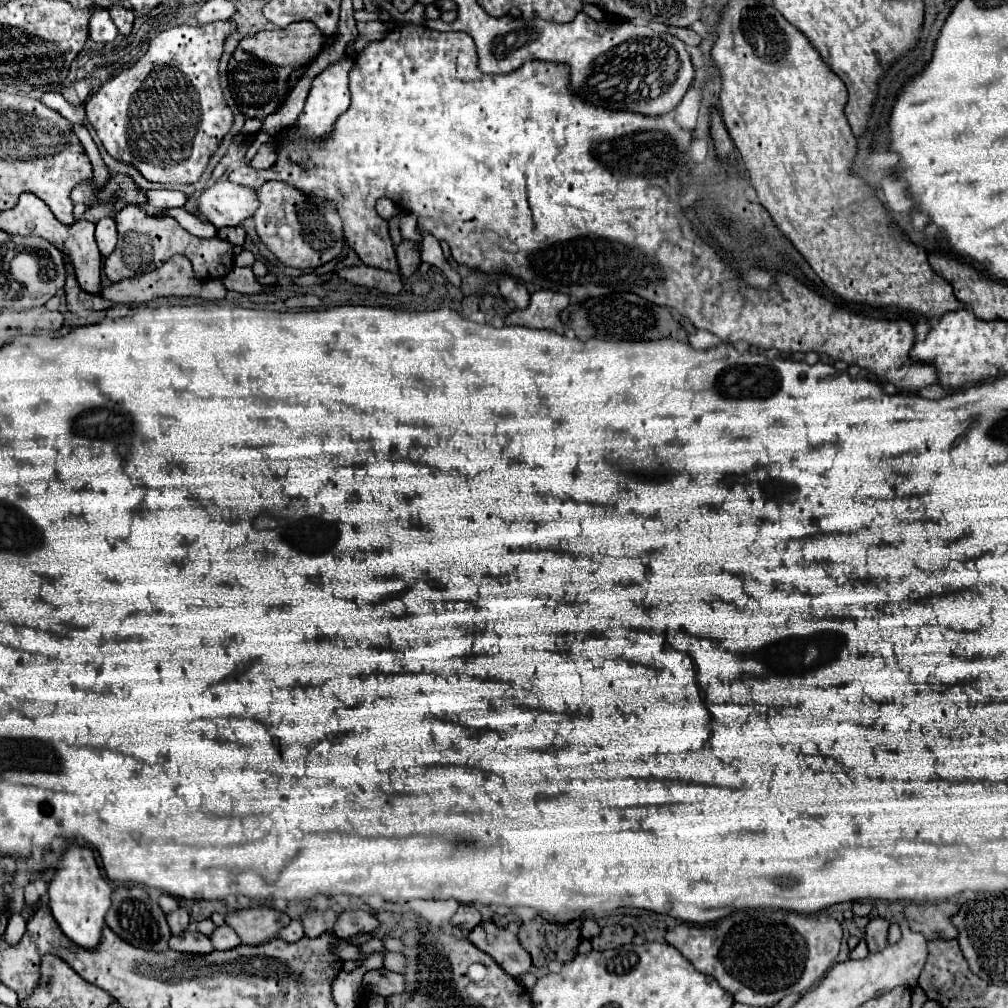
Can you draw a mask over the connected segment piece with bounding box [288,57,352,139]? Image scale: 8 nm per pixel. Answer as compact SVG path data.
M342 57L336 63L328 65L320 75L314 77L312 81L312 89L308 93L304 111L300 113L296 127L288 133L288 139L296 139L300 133L312 139L322 139L330 133L330 127L334 125L334 121L338 119L340 113L344 113L350 105L350 91L348 91L348 71L352 67L352 57Z

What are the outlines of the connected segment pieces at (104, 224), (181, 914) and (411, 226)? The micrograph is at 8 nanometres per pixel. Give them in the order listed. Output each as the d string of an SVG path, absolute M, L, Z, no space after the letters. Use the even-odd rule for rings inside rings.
M104 217L96 223L96 243L104 257L108 257L116 247L116 221L112 217Z
M176 909L176 911L172 911L172 913L168 915L168 925L170 925L170 929L172 929L172 933L174 933L174 935L178 935L178 933L186 931L186 929L188 929L188 925L190 925L188 913L186 913L184 909Z
M402 214L399 216L400 231L403 239L421 241L422 236L417 233L417 218L412 214Z

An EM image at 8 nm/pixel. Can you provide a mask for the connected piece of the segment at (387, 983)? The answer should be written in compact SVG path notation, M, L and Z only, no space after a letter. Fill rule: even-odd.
M378 969L378 971L368 971L364 975L364 987L368 987L372 993L378 993L382 997L390 997L406 991L406 979L400 973Z

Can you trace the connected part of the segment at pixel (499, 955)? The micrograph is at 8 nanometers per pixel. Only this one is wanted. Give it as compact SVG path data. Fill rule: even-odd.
M492 921L476 925L468 939L476 943L478 949L494 957L494 961L512 977L528 973L532 967L532 957L522 949L518 937L510 929L498 929Z

